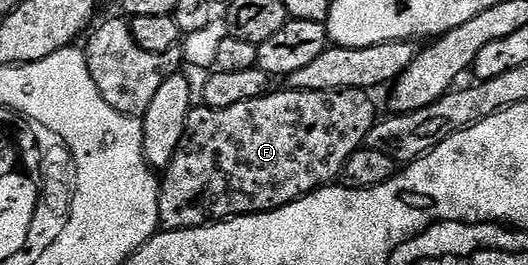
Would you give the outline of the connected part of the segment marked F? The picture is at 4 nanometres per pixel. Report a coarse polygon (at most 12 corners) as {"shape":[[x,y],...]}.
{"shape":[[364,90],[191,109],[158,225],[267,214],[331,185]]}

